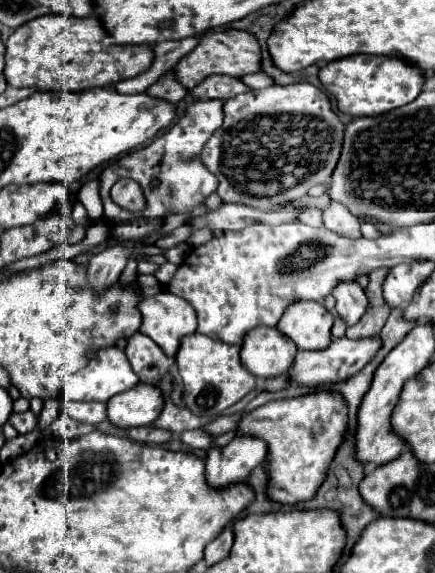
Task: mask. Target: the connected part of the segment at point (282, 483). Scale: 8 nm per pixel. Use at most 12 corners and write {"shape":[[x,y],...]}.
{"shape":[[320,391],[246,413],[268,445],[266,495],[316,495],[348,409]]}

